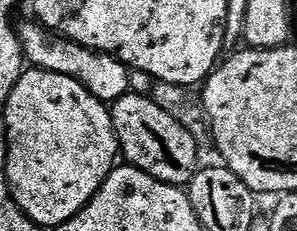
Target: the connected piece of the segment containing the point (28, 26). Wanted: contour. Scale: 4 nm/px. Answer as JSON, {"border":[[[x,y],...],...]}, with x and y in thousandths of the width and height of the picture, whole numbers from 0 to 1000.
{"border":[[[118,87],[84,95],[74,108],[67,100],[57,126],[74,238],[108,290],[155,299],[172,316],[253,329],[313,420],[333,424],[350,450],[377,450],[441,390],[441,364],[434,364],[438,299],[380,242],[323,225],[249,182],[249,173],[202,156]]]}

